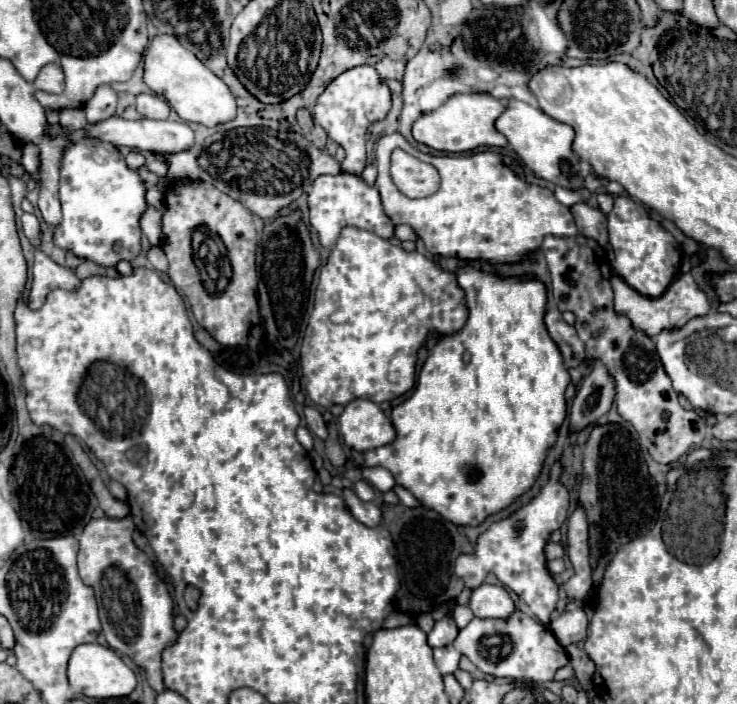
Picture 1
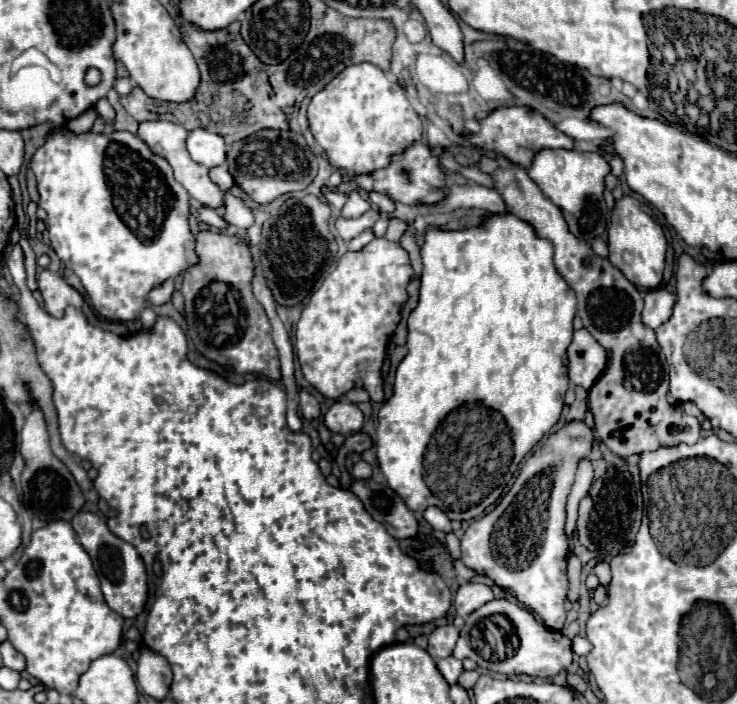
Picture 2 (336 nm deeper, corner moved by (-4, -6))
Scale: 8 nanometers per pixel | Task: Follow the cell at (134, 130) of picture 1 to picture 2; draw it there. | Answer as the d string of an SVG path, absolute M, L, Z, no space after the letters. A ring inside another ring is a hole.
M194 129L186 141L190 157L204 167L218 167L226 161L226 143L220 135L206 129Z

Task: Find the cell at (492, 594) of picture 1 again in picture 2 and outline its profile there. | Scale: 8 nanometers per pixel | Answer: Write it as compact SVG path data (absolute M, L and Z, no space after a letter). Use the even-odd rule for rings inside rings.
M464 583L464 585L460 585L460 589L454 597L454 607L456 607L456 613L460 617L466 617L472 611L476 611L478 607L482 607L484 603L492 601L492 599L494 599L494 593L488 585Z

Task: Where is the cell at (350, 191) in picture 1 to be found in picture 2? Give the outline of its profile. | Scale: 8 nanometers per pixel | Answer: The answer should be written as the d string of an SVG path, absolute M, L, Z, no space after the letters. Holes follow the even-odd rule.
M370 209L370 211L366 211L366 213L364 213L362 217L358 217L358 219L344 219L344 217L340 217L340 219L336 221L336 229L338 229L338 233L340 233L340 237L342 237L344 241L350 241L350 239L358 237L362 231L372 229L378 219L380 219L378 209Z

